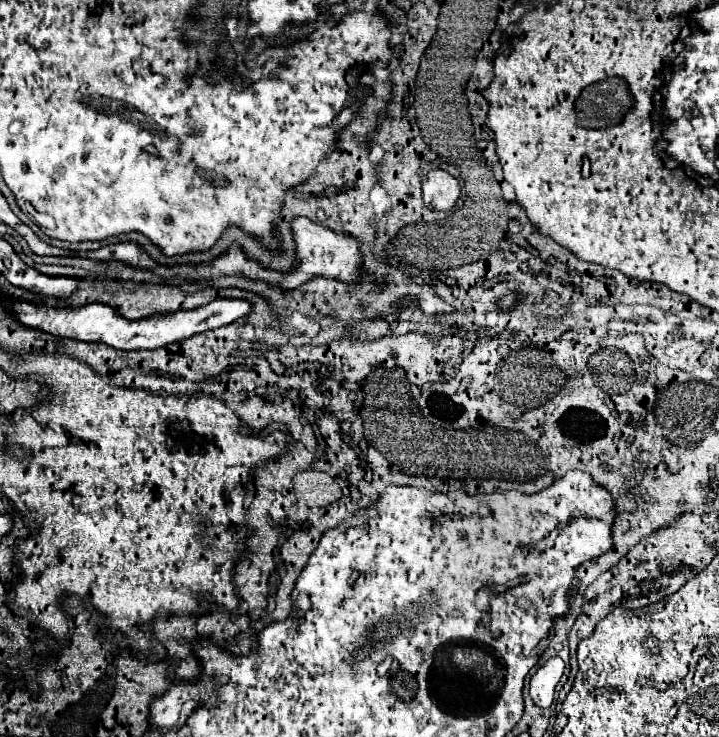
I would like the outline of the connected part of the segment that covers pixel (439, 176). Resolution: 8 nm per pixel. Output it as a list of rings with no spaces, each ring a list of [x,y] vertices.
[[[433,169],[423,177],[423,201],[431,211],[449,211],[459,197],[459,181],[447,171]]]

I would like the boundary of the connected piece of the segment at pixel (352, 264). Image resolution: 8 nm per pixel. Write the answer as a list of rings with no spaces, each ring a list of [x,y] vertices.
[[[295,217],[291,221],[291,233],[293,233],[295,245],[307,245],[307,277],[325,275],[325,277],[335,277],[345,283],[357,281],[359,267],[361,267],[361,255],[359,255],[359,245],[355,239],[343,237],[307,217]]]

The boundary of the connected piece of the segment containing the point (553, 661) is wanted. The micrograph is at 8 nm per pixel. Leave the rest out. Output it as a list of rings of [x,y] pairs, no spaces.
[[[551,657],[537,669],[537,673],[531,677],[531,687],[529,693],[533,697],[533,703],[539,707],[551,707],[553,705],[553,693],[559,683],[565,663],[561,657]]]

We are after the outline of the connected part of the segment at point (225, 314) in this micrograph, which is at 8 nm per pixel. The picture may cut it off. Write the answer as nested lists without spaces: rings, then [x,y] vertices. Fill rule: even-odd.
[[[215,299],[205,307],[199,309],[189,309],[189,311],[175,311],[175,313],[155,313],[145,319],[125,319],[121,317],[113,307],[103,305],[103,303],[89,303],[79,309],[53,309],[53,307],[37,307],[37,305],[27,305],[19,301],[15,305],[15,313],[19,313],[19,321],[23,325],[31,325],[37,329],[43,329],[53,335],[77,339],[77,341],[87,341],[87,343],[107,343],[117,349],[159,349],[169,343],[179,343],[183,339],[189,339],[191,335],[203,333],[203,331],[213,331],[225,325],[231,325],[237,319],[243,319],[251,313],[253,305],[245,299]]]

